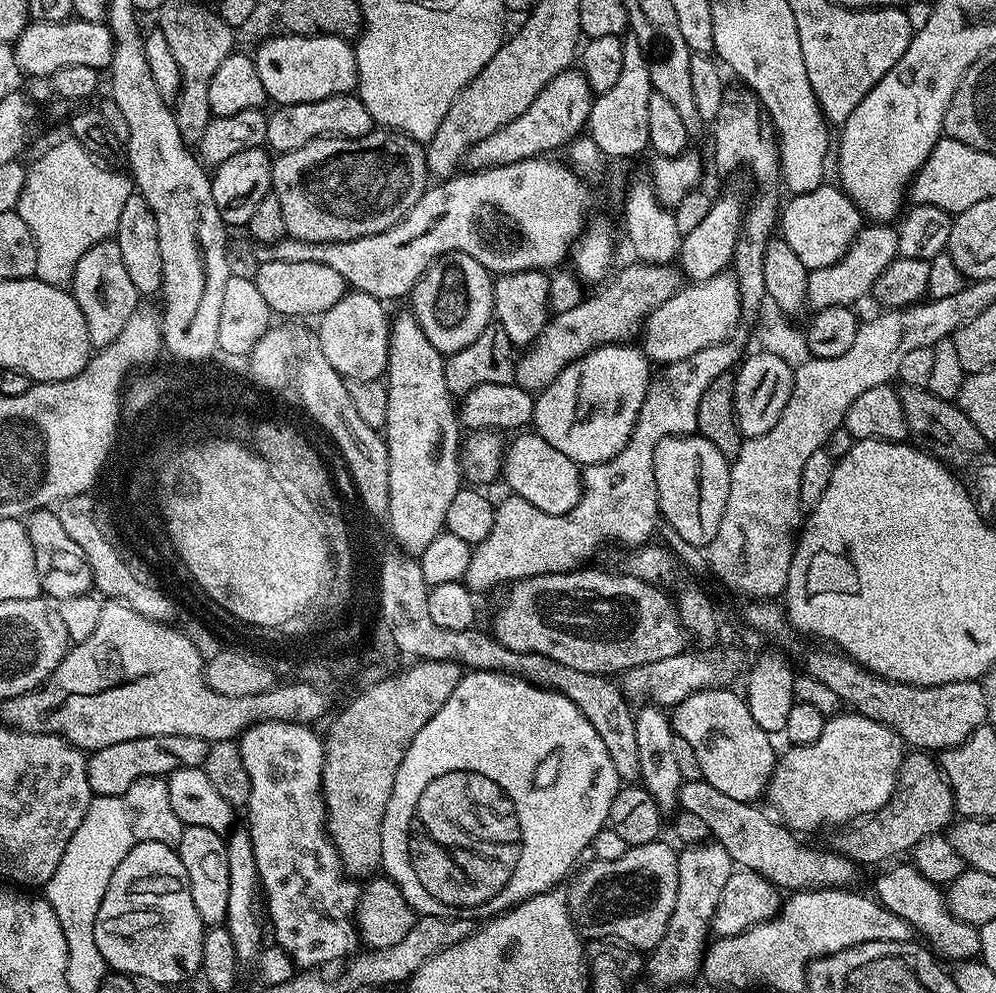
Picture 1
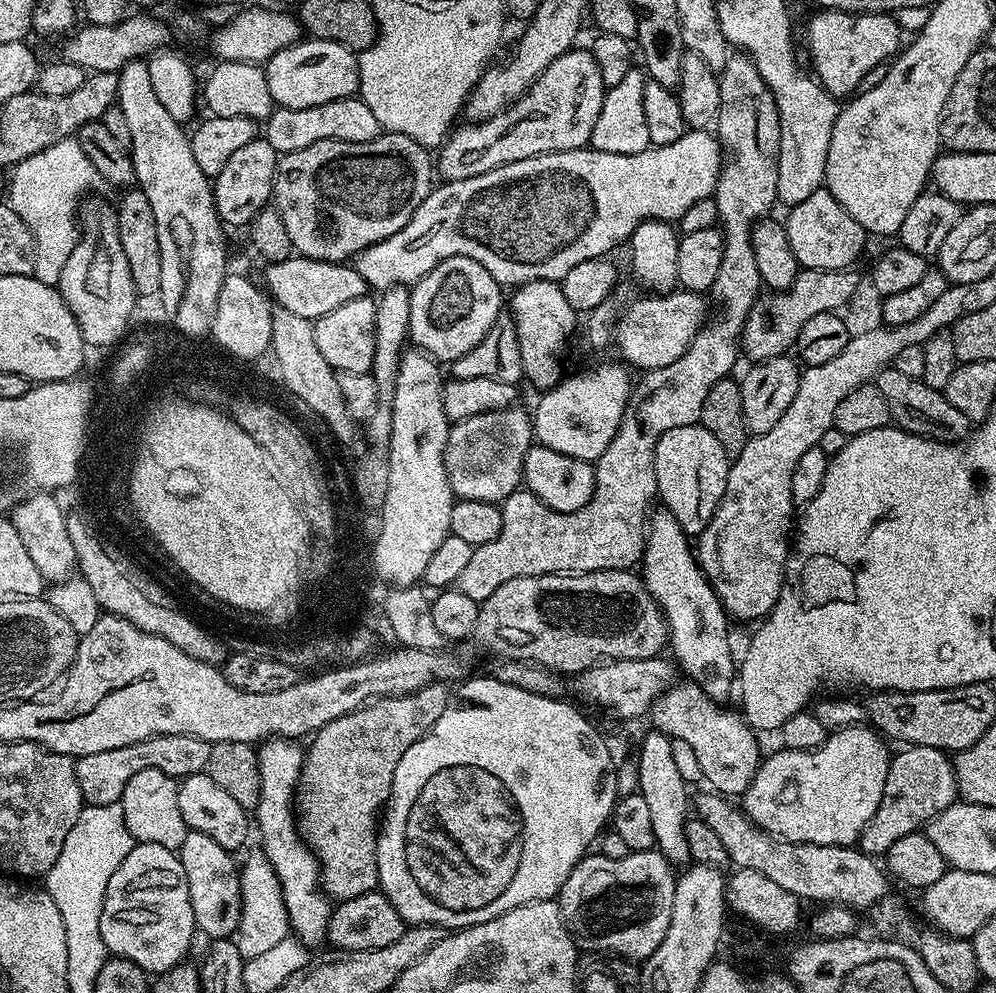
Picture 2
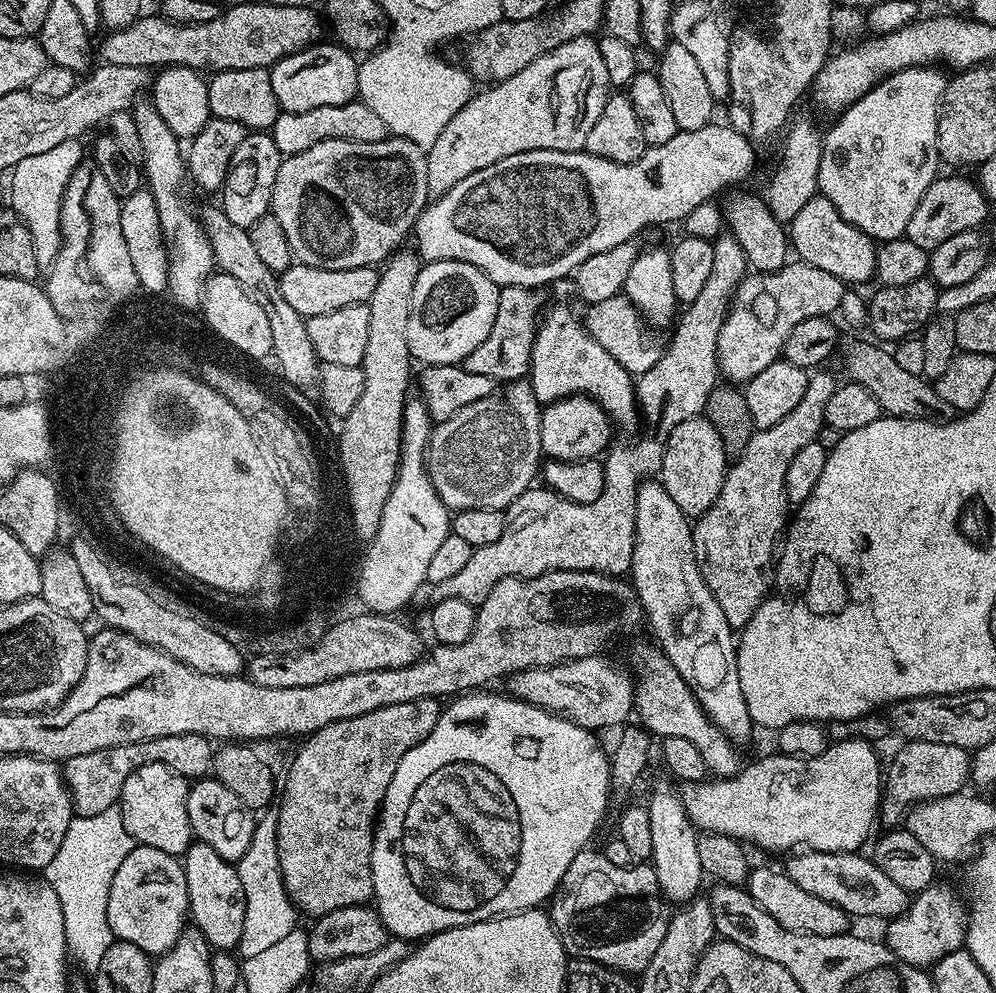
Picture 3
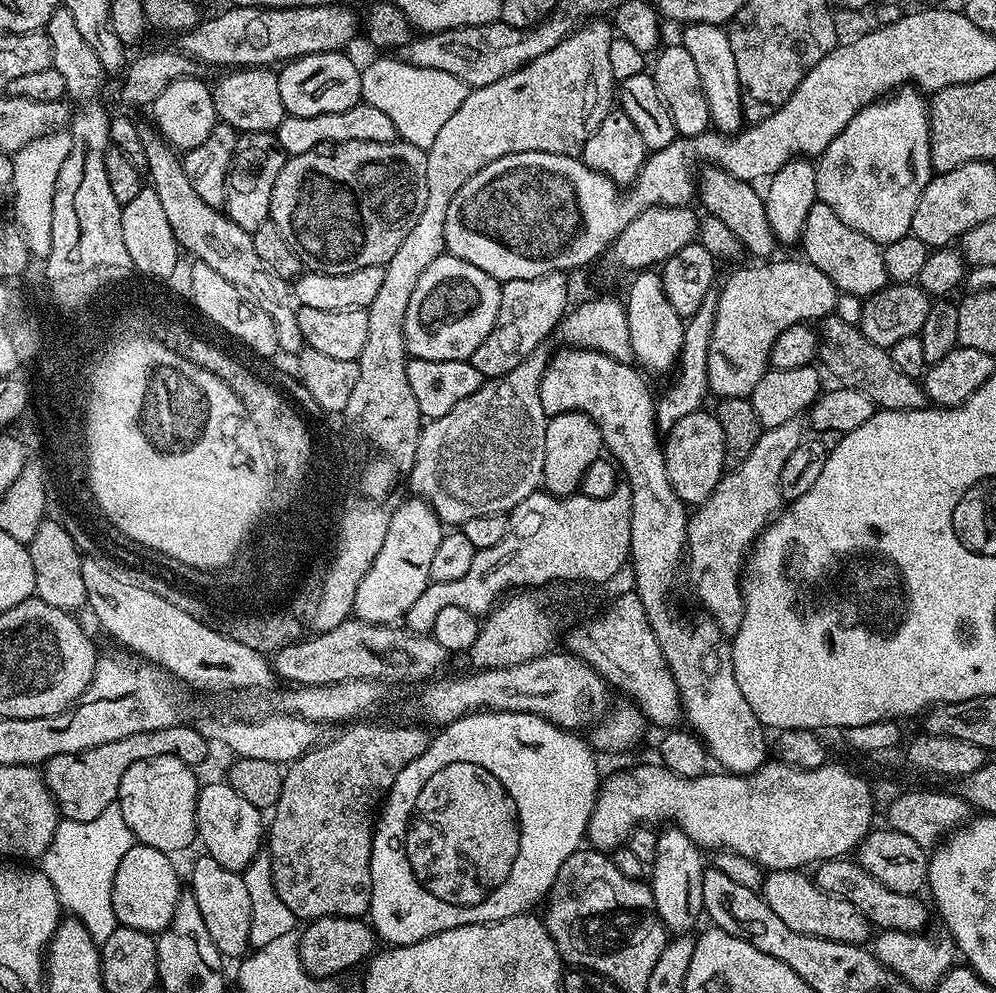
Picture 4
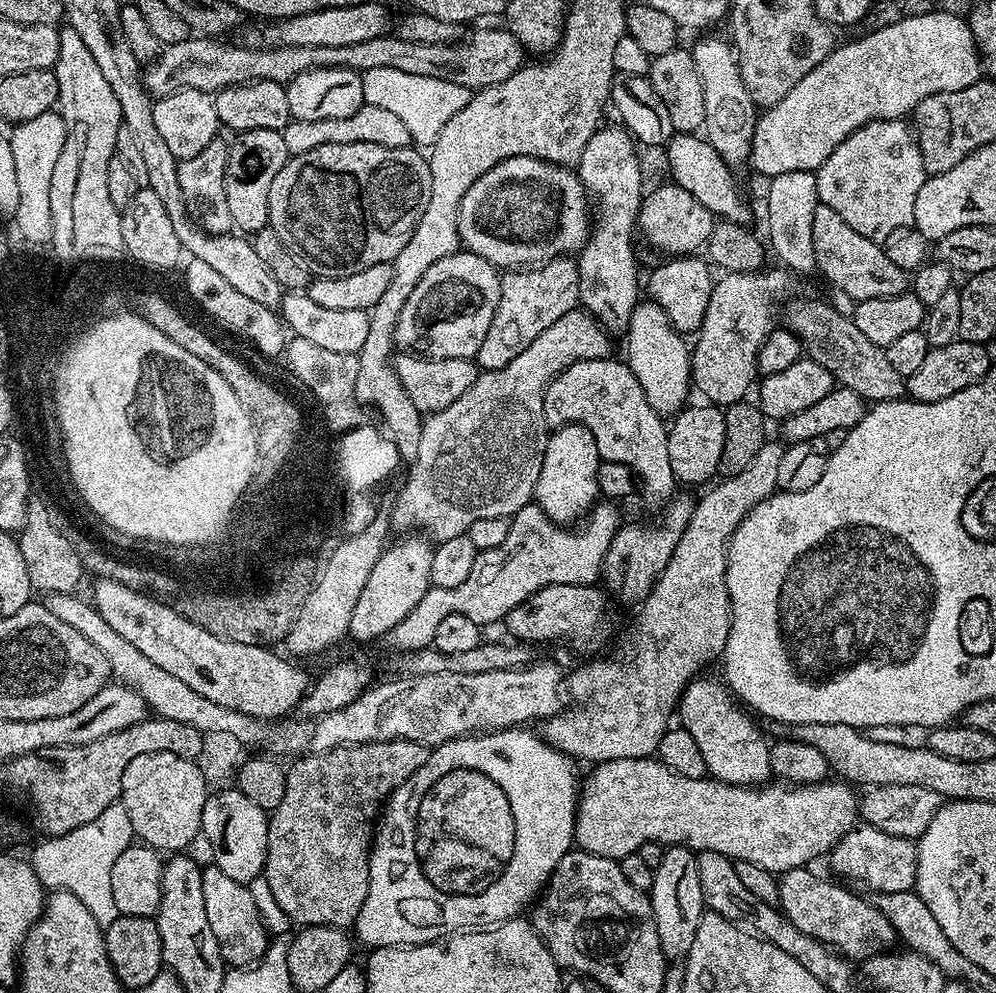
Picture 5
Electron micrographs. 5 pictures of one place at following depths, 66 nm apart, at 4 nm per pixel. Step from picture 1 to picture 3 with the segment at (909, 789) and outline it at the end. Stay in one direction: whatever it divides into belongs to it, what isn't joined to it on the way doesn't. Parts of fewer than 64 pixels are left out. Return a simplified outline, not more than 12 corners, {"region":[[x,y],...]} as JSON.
{"region":[[909,740],[886,768],[879,819],[965,791],[967,748]]}

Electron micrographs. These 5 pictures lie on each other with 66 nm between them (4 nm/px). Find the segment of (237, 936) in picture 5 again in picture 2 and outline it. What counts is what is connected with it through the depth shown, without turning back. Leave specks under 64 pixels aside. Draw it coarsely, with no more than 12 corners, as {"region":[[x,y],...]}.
{"region":[[191,830],[178,855],[194,922],[209,941],[235,937],[238,860]]}

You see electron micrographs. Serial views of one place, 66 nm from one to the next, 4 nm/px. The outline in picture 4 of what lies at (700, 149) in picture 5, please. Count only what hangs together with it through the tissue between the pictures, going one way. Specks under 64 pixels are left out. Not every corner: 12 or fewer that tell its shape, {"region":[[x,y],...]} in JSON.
{"region":[[708,166],[698,204],[752,258],[778,248],[764,197],[747,180]]}

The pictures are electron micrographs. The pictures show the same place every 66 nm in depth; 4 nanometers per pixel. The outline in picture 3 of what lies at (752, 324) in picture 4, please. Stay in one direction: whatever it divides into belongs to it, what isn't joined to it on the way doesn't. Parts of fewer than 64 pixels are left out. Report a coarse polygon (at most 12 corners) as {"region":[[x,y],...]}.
{"region":[[803,262],[745,276],[718,334],[736,386],[781,359],[846,284]]}

